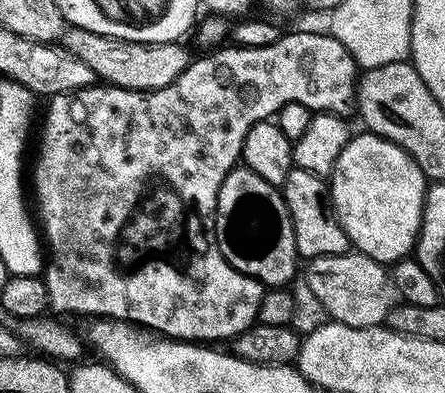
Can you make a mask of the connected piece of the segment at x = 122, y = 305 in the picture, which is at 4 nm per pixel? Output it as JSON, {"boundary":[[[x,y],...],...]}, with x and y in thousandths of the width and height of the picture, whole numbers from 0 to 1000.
{"boundary":[[[692,76],[679,79],[676,87],[640,84],[616,112],[598,112],[589,122],[512,112],[461,137],[467,137],[461,148],[434,145],[418,183],[409,183],[400,204],[391,204],[362,229],[330,234],[276,229],[263,219],[218,214],[155,239],[121,239],[106,252],[108,282],[99,290],[99,323],[90,331],[90,394],[81,402],[81,435],[74,443],[70,435],[67,463],[70,471],[72,463],[81,471],[76,545],[85,557],[85,575],[106,634],[108,626],[117,634],[112,641],[106,639],[103,684],[94,705],[108,735],[108,776],[119,791],[137,789],[144,799],[216,799],[207,804],[222,804],[234,814],[276,814],[315,835],[335,830],[342,837],[335,842],[378,865],[411,865],[443,875],[485,875],[492,873],[485,870],[492,860],[519,865],[544,842],[575,827],[580,774],[589,774],[598,730],[580,712],[535,692],[535,682],[519,677],[490,631],[485,618],[490,478],[499,478],[499,458],[508,458],[512,440],[542,410],[557,328],[575,310],[609,303],[643,265],[679,265],[703,285],[744,285],[766,295],[793,288],[800,265],[804,170],[782,125],[744,81],[699,87]]]}

